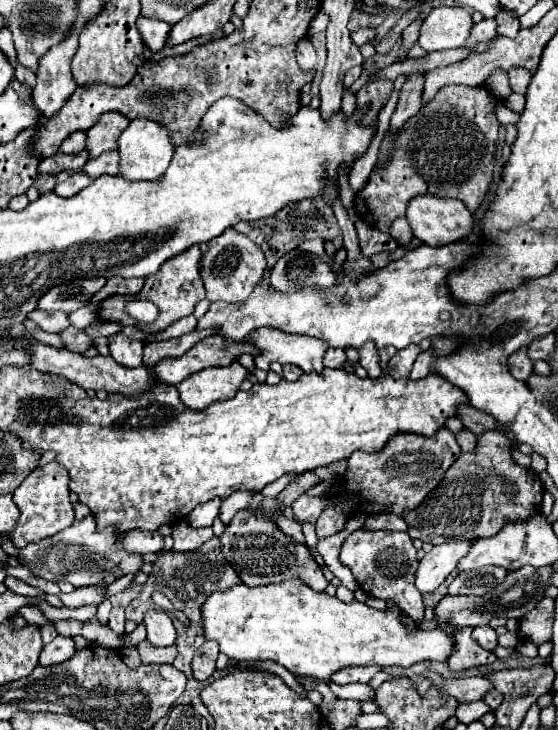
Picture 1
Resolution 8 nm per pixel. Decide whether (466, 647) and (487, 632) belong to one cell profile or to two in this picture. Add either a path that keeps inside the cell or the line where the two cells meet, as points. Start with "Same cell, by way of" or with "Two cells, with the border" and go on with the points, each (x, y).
Two cells, with the border (473, 628), (473, 639), (475, 639), (475, 641), (482, 648), (494, 652)

